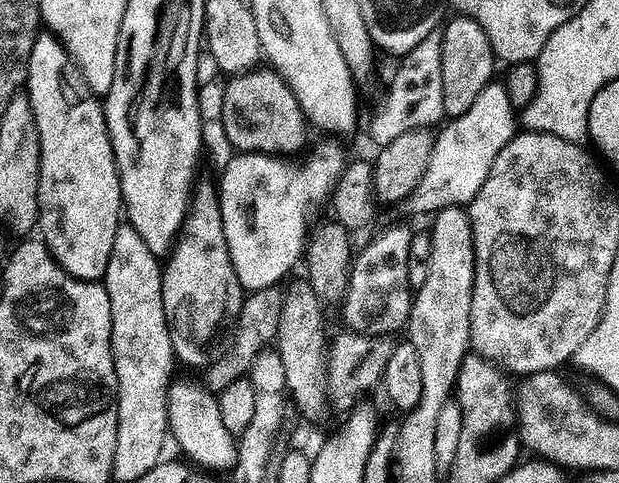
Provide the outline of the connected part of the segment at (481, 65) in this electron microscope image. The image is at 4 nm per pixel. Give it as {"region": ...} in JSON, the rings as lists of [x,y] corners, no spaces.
{"region":[[[454,17],[445,24],[444,34],[442,37],[442,64],[444,65],[444,109],[447,116],[451,120],[458,119],[464,113],[468,113],[468,109],[472,109],[472,105],[476,105],[476,101],[480,97],[480,93],[484,93],[484,89],[495,82],[494,63],[496,64],[496,56],[494,47],[490,43],[488,33],[484,33],[484,29],[474,19],[465,17]]]}

